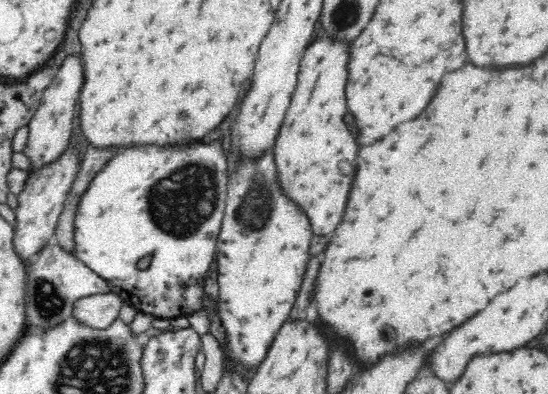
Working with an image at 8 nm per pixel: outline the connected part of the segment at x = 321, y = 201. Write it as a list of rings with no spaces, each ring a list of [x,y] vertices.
[[[323,35],[322,38],[308,45],[299,65],[295,93],[285,111],[274,144],[278,183],[284,191],[284,195],[290,197],[306,213],[306,217],[312,223],[314,235],[328,235],[338,227],[338,223],[342,221],[348,193],[352,187],[352,179],[356,173],[354,161],[358,155],[358,145],[354,141],[354,135],[350,135],[350,131],[344,123],[344,113],[348,111],[346,99],[344,99],[344,87],[346,87],[346,79],[348,79],[348,69],[346,69],[348,45],[350,45],[350,41],[330,39],[327,35]]]

